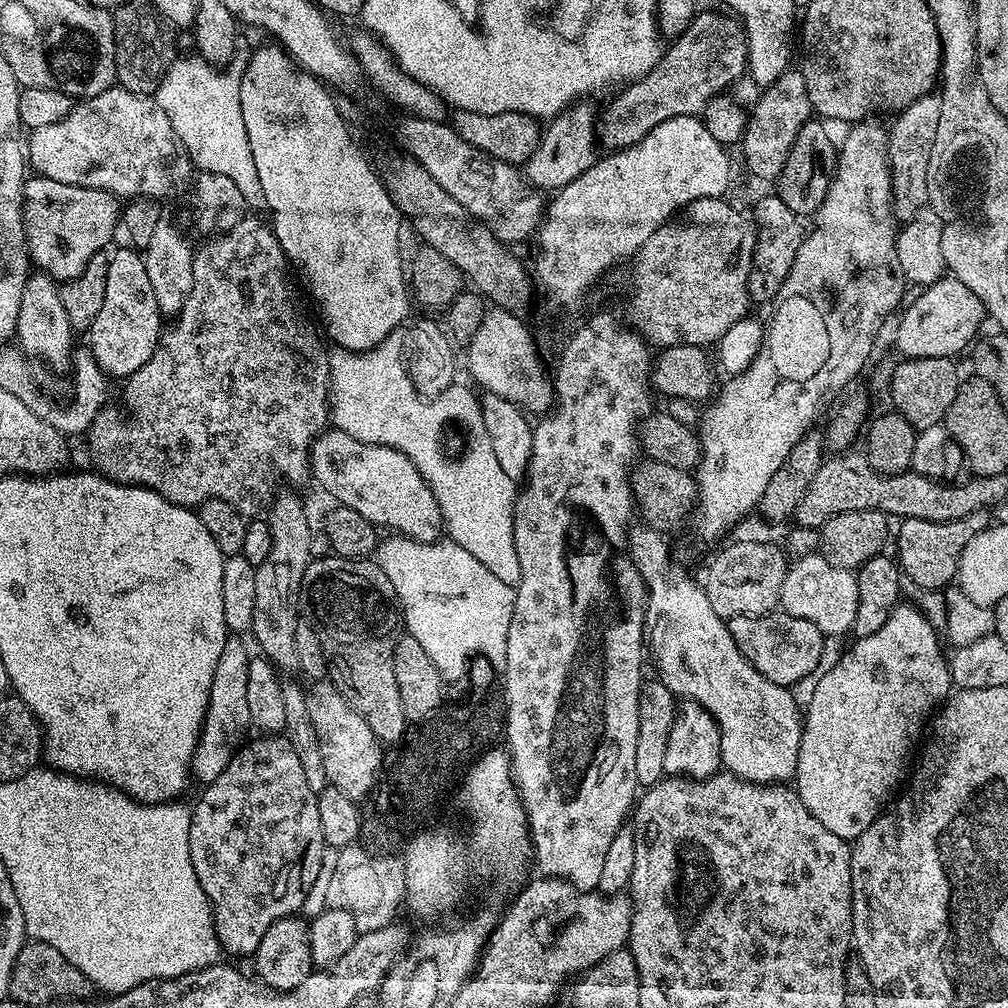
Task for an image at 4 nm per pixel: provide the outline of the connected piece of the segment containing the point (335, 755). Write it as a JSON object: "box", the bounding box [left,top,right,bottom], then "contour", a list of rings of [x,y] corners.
{"box":[306,683,382,802],"contour":[[[313,683],[306,693],[306,709],[310,712],[314,730],[320,739],[328,784],[342,790],[346,798],[357,802],[363,801],[378,784],[382,763],[381,745],[370,730],[370,726],[366,726],[366,718],[362,718],[362,714],[352,709],[350,702],[346,702],[346,698],[335,683]]]}

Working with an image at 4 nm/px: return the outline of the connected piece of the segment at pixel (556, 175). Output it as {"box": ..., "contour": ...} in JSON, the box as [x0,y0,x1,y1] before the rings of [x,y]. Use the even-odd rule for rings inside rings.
{"box":[524,102,598,192],"contour":[[[577,102],[565,112],[560,112],[559,115],[547,121],[540,137],[540,144],[534,150],[534,154],[530,154],[530,158],[524,165],[525,179],[534,188],[542,192],[545,192],[544,190],[560,191],[596,163],[598,112],[588,104],[591,103]]]}

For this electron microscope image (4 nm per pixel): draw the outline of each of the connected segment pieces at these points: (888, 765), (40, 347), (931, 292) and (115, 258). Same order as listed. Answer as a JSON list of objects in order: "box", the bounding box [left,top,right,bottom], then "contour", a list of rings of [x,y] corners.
[{"box":[794,602,953,842],"contour":[[[901,602],[875,634],[853,639],[853,644],[845,647],[837,664],[820,672],[818,686],[802,716],[804,729],[794,787],[806,810],[810,810],[810,814],[814,814],[826,830],[838,834],[838,838],[854,842],[862,830],[866,830],[866,826],[885,811],[886,805],[893,799],[892,791],[899,786],[904,771],[905,776],[909,771],[908,759],[912,751],[913,756],[917,751],[930,717],[953,691],[949,657],[946,652],[944,656],[940,649],[939,639],[938,629],[915,604]]]},{"box":[15,271,74,369],"contour":[[[33,271],[22,290],[22,310],[18,310],[15,343],[25,356],[35,358],[41,365],[67,369],[74,356],[72,339],[74,333],[62,306],[60,284],[45,272]]]},{"box":[896,276,985,359],"contour":[[[945,276],[934,284],[927,285],[907,308],[896,330],[896,346],[899,355],[912,359],[914,357],[958,356],[975,341],[979,335],[982,320],[985,321],[984,306],[974,292],[968,290],[960,280]]]},{"box":[86,246,162,378],"contour":[[[131,246],[113,251],[106,270],[106,295],[98,309],[98,318],[94,318],[86,333],[87,351],[92,353],[104,375],[126,378],[134,374],[134,370],[146,366],[150,354],[154,354],[160,343],[160,321],[162,315],[146,274],[143,255]]]}]

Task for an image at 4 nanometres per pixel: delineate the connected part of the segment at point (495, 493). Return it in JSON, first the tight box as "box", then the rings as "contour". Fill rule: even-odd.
{"box":[328,331,520,585],"contour":[[[399,331],[390,333],[385,340],[378,346],[374,346],[368,352],[346,352],[343,350],[336,350],[329,355],[328,369],[330,370],[330,378],[332,383],[330,385],[330,420],[339,431],[350,434],[350,438],[354,438],[358,442],[366,442],[367,444],[377,444],[378,446],[386,446],[398,450],[402,454],[406,454],[406,458],[410,458],[410,462],[414,462],[414,466],[422,474],[422,478],[430,486],[430,490],[434,494],[434,498],[440,507],[440,518],[443,527],[450,535],[451,543],[462,546],[462,550],[466,550],[469,554],[474,554],[474,558],[478,558],[478,562],[482,562],[482,566],[486,566],[486,570],[490,570],[490,574],[494,574],[497,578],[502,578],[502,582],[510,585],[517,585],[520,583],[520,566],[518,564],[518,550],[514,550],[514,506],[516,505],[516,493],[518,491],[517,481],[511,480],[509,475],[501,469],[501,465],[497,461],[494,451],[491,450],[490,438],[487,437],[486,425],[482,420],[482,410],[480,409],[479,395],[471,392],[466,385],[460,382],[453,382],[444,392],[438,393],[432,399],[422,398],[413,386],[408,372],[405,368],[405,353],[402,349],[405,347],[405,337]],[[448,420],[457,420],[460,424],[465,424],[468,427],[468,453],[465,454],[461,460],[455,460],[452,456],[447,456],[446,453],[440,449],[440,439],[444,436],[444,427],[447,426]]]}

